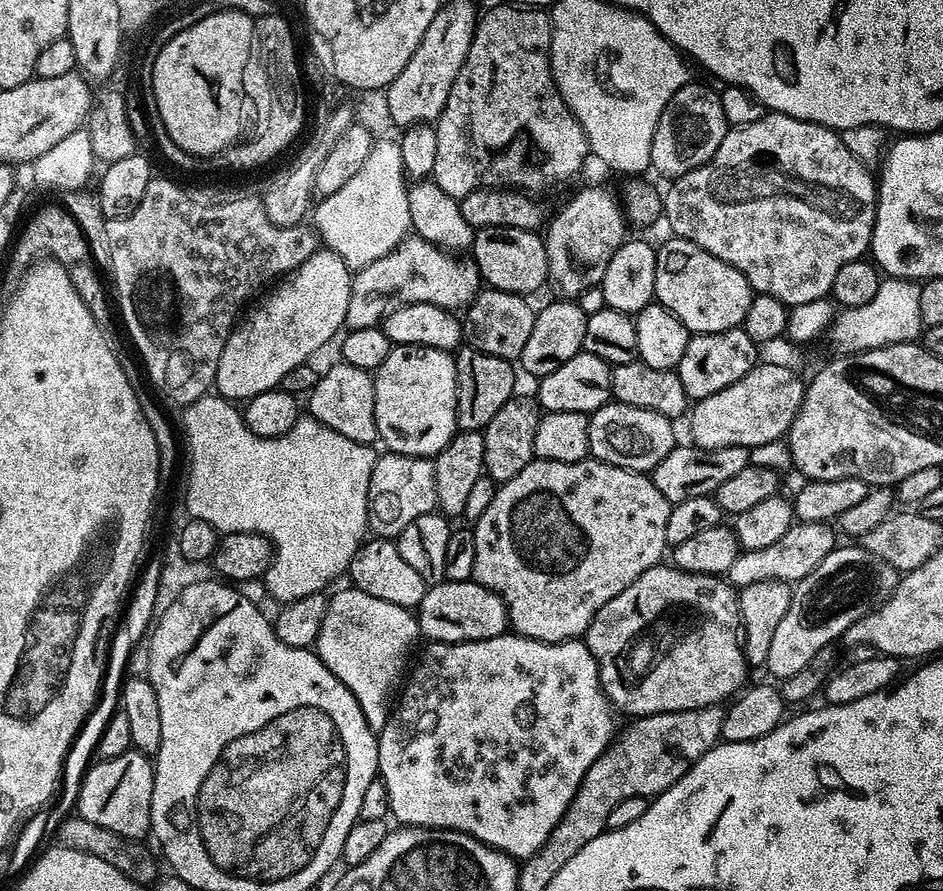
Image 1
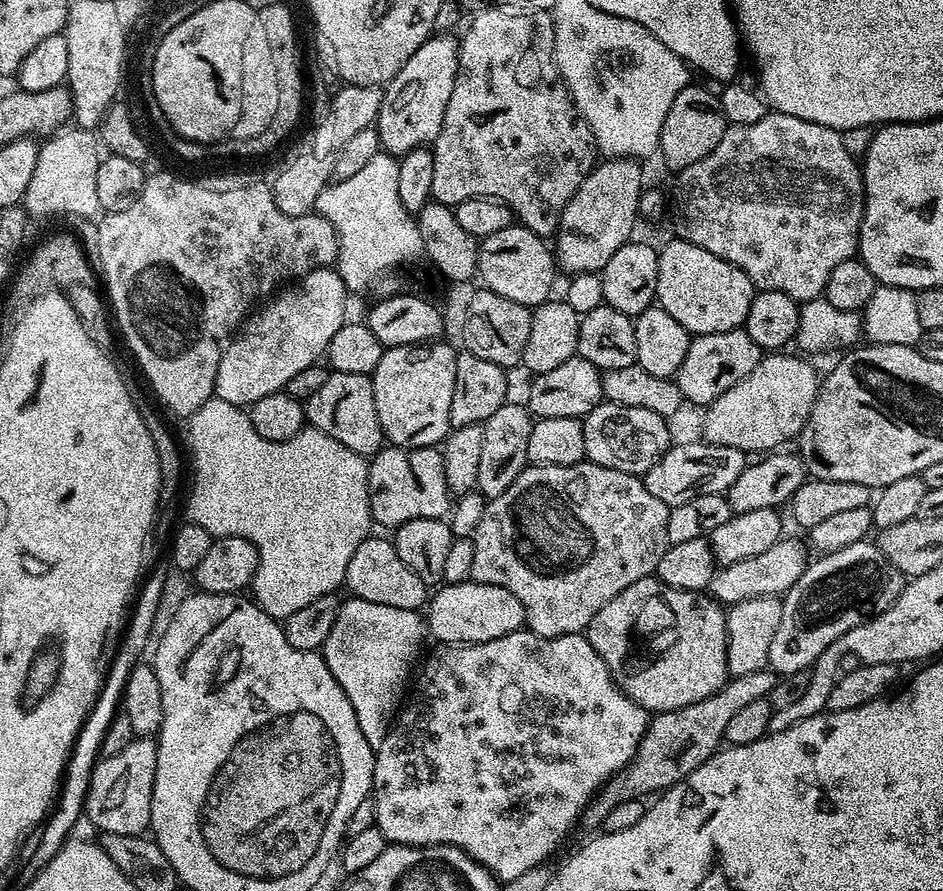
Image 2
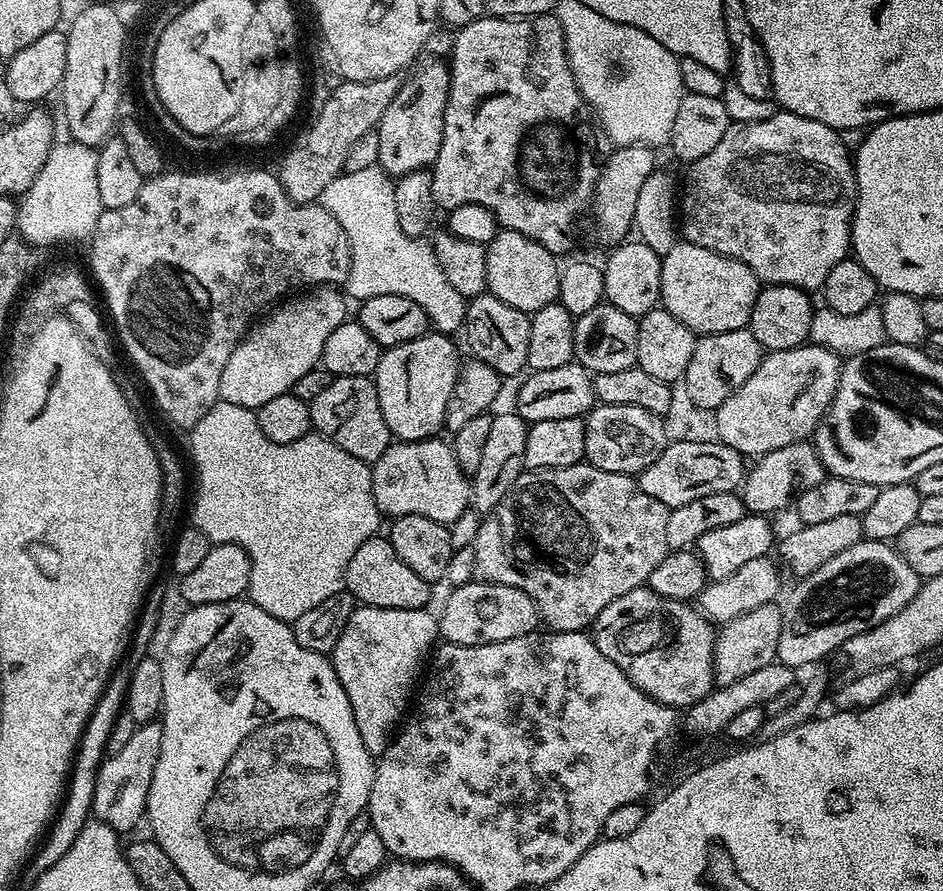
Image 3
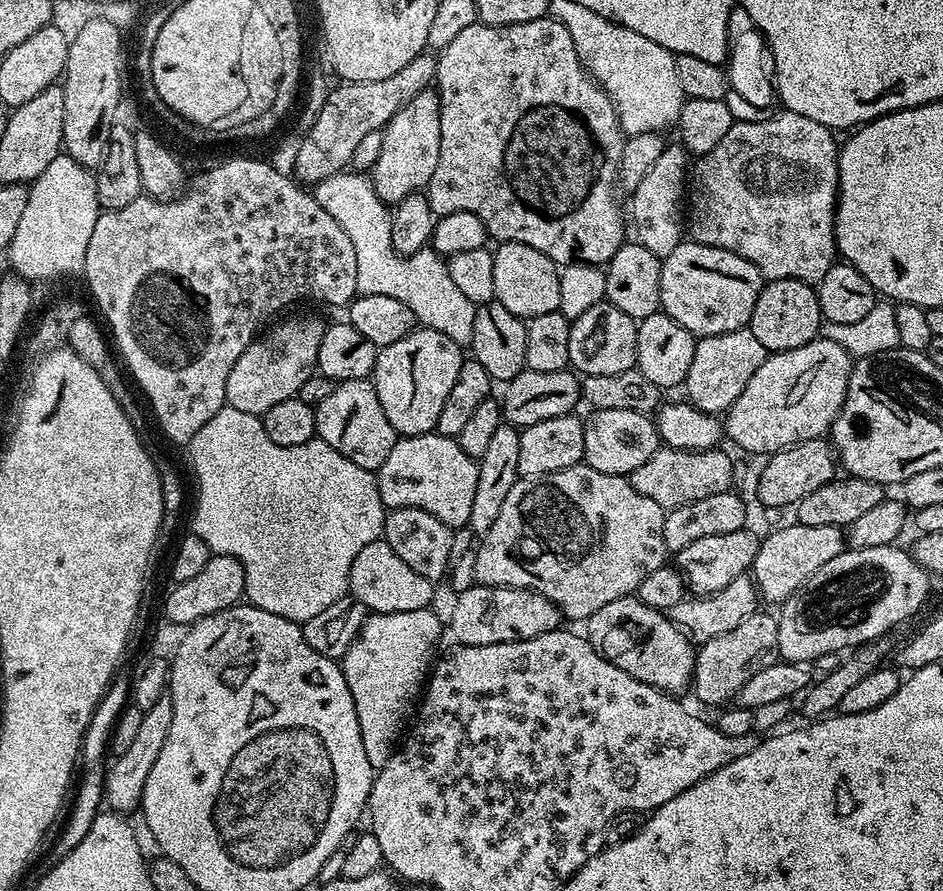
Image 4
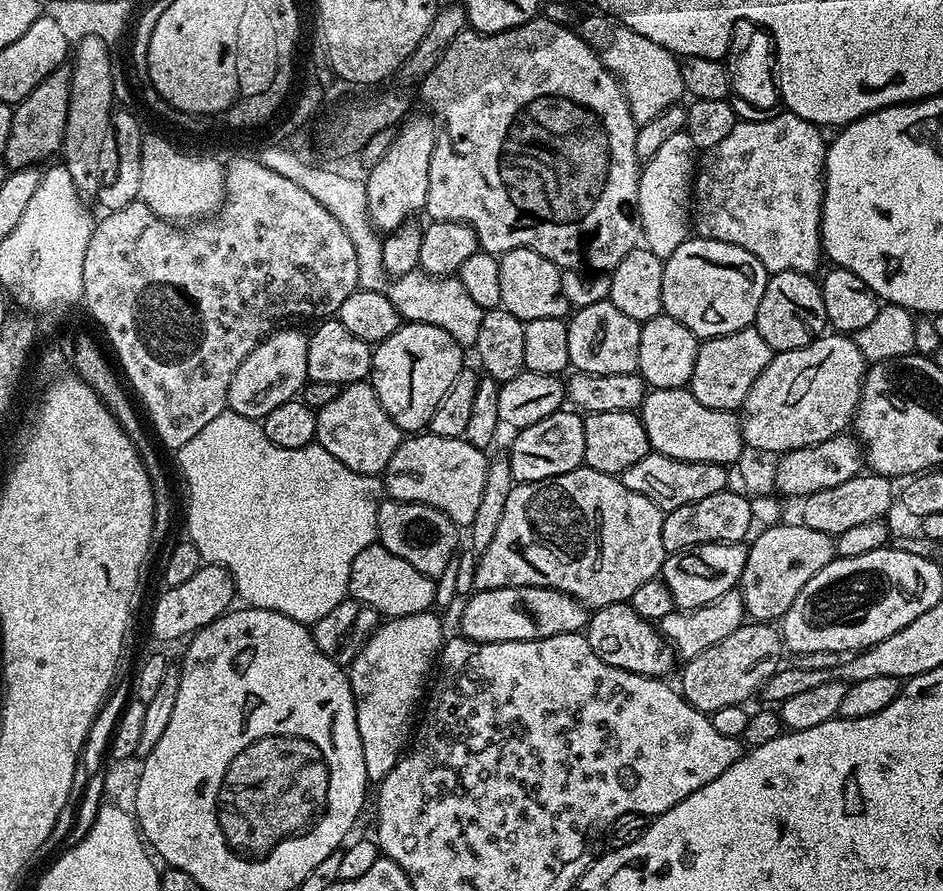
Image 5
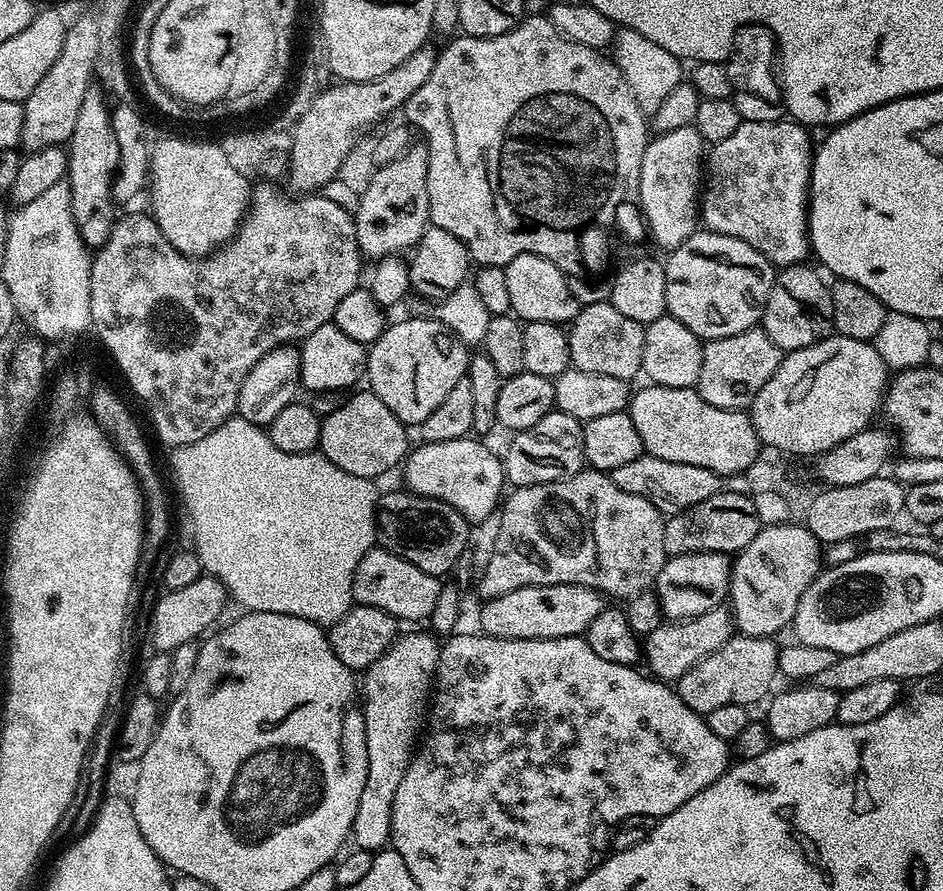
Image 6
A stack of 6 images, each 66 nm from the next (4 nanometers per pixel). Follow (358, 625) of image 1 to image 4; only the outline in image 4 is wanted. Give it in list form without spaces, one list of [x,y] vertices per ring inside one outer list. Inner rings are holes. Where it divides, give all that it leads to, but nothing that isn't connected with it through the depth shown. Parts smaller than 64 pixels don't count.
[[[427,607],[402,614],[369,615],[342,658],[346,686],[350,686],[350,698],[354,698],[362,730],[362,746],[366,746],[366,758],[370,758],[374,770],[380,769],[396,751],[433,667],[440,620],[432,611]]]

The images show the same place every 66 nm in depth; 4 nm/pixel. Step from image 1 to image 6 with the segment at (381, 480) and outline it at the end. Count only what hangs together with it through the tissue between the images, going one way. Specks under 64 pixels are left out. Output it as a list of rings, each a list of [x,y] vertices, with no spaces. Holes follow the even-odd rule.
[[[465,438],[454,442],[417,443],[403,461],[407,491],[446,502],[467,518],[469,525],[478,525],[497,511],[506,492],[504,461],[495,456],[480,438]]]

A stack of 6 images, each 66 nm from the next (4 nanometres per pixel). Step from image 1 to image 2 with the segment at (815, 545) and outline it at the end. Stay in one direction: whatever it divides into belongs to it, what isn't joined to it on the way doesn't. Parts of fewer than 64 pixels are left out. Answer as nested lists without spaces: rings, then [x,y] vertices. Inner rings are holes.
[[[782,538],[765,550],[762,554],[754,554],[754,558],[742,558],[742,562],[734,562],[721,567],[714,574],[712,581],[708,583],[707,591],[713,601],[721,606],[731,606],[742,602],[746,598],[758,598],[759,596],[779,596],[784,593],[802,578],[805,568],[810,563],[809,549],[800,540],[788,540]]]

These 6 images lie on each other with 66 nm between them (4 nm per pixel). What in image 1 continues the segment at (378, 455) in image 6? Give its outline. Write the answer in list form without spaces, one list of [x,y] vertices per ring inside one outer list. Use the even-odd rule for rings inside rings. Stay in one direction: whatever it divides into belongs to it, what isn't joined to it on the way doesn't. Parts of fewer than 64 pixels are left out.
[[[336,362],[333,368],[319,373],[316,385],[307,393],[307,415],[313,416],[322,426],[336,430],[350,442],[358,444],[377,443],[376,423],[374,422],[374,382],[373,373],[358,370],[358,366],[350,366],[343,362]]]

